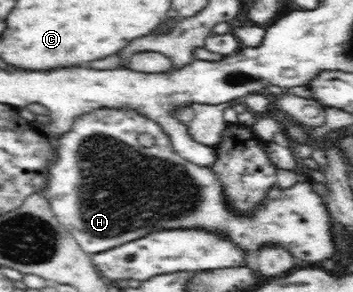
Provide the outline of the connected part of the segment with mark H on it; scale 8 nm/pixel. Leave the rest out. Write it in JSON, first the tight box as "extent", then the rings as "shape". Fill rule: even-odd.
{"extent":[42,109,335,263],"shape":[[[99,109],[94,110],[93,113],[77,117],[73,121],[73,127],[64,134],[59,135],[59,147],[55,147],[57,152],[57,159],[53,159],[50,163],[49,171],[47,173],[47,185],[42,193],[48,199],[50,208],[53,210],[58,223],[66,231],[71,233],[73,239],[79,244],[79,247],[90,255],[103,252],[105,250],[123,245],[128,241],[136,240],[140,237],[145,237],[148,233],[153,233],[157,230],[163,229],[205,229],[215,231],[216,233],[223,234],[232,241],[233,245],[239,245],[241,249],[245,250],[259,250],[265,245],[278,245],[285,251],[288,251],[293,257],[297,259],[305,259],[309,263],[316,263],[321,259],[331,257],[331,253],[335,251],[333,241],[331,241],[331,221],[327,215],[327,209],[321,201],[321,197],[317,193],[311,191],[309,183],[298,182],[291,187],[281,188],[276,186],[277,176],[275,176],[275,164],[265,155],[265,152],[258,146],[259,142],[264,142],[257,137],[249,127],[231,126],[225,129],[225,137],[220,145],[217,145],[217,157],[215,163],[211,167],[201,167],[199,164],[187,161],[182,158],[172,148],[168,137],[159,129],[159,126],[154,121],[147,119],[144,115],[137,114],[133,110],[113,110],[113,109]],[[149,133],[155,139],[154,145],[145,147],[139,141],[139,135]]]}

